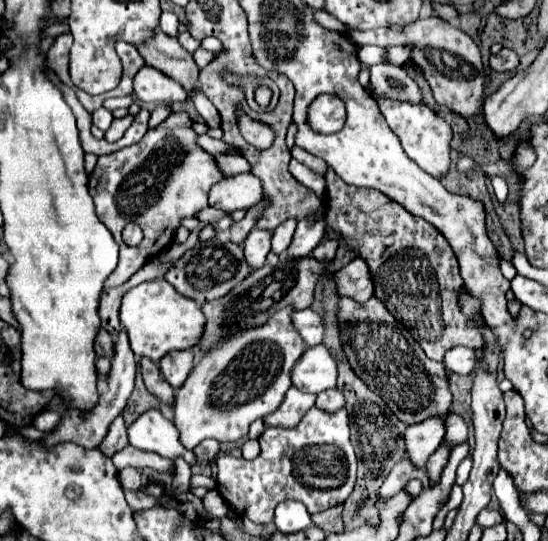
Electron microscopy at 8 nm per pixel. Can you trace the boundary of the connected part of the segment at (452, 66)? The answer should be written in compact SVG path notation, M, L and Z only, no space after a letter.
M428 17L404 25L400 31L394 29L376 29L372 33L360 33L360 31L350 31L348 37L358 45L378 45L378 47L388 47L388 45L412 45L412 55L410 61L420 67L424 79L428 81L434 99L440 105L450 107L456 113L462 115L476 115L480 111L480 99L482 99L482 89L484 89L484 67L480 61L480 49L476 43L462 33L458 27L452 27L450 23L438 19L438 17Z

